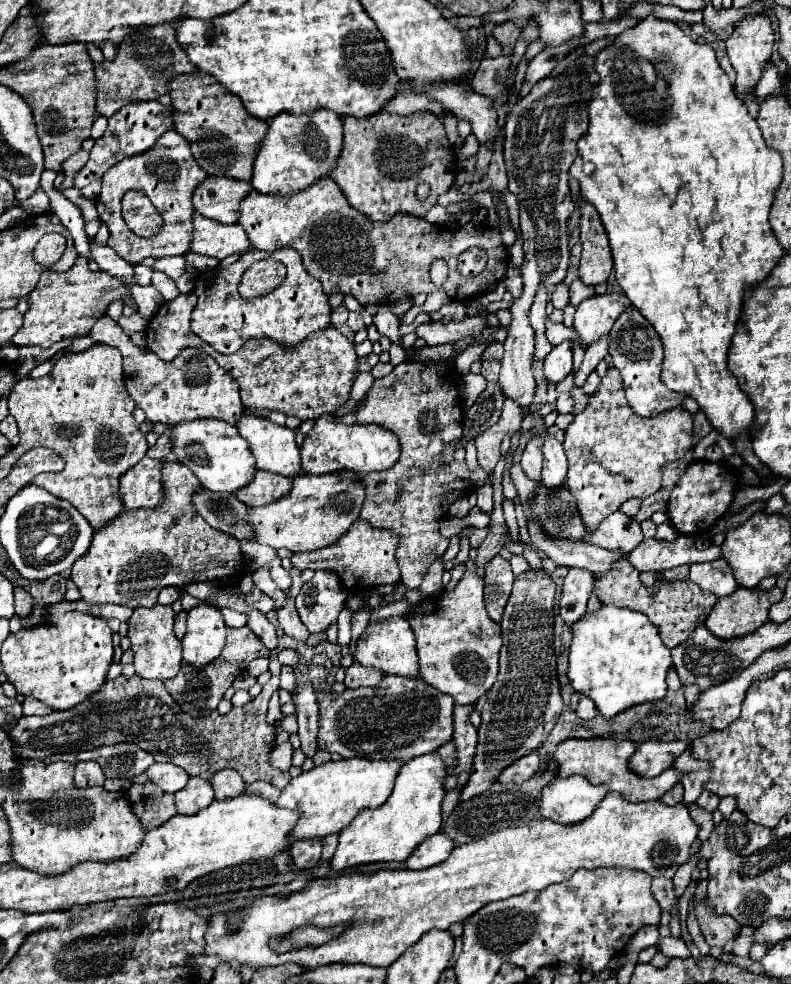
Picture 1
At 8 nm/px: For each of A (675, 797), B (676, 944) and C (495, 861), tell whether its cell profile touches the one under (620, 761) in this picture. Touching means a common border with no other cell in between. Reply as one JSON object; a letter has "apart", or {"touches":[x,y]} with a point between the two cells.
{"A":{"touches":[668,790]},"B":"apart","C":{"touches":[632,800]}}

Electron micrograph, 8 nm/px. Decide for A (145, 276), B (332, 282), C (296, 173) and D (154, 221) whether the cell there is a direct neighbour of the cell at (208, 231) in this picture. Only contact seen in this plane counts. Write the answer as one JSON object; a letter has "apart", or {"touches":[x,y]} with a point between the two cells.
{"A":"apart","B":{"touches":[246,233]},"C":"apart","D":"apart"}

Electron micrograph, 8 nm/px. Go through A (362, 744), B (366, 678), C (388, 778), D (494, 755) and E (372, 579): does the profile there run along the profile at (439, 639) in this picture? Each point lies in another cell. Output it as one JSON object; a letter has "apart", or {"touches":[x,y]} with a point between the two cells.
{"A":{"touches":[437,689]},"B":"apart","C":"apart","D":{"touches":[498,665]},"E":"apart"}

